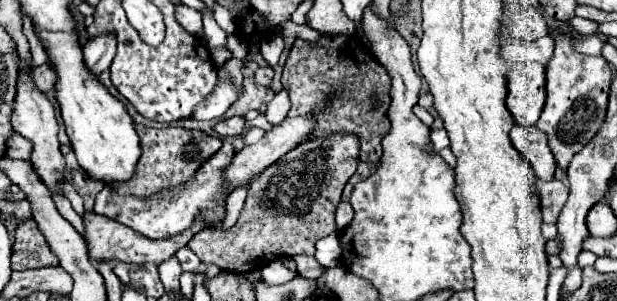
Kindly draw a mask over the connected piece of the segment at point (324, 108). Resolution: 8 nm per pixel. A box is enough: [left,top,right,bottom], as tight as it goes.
[283,34,391,162]

